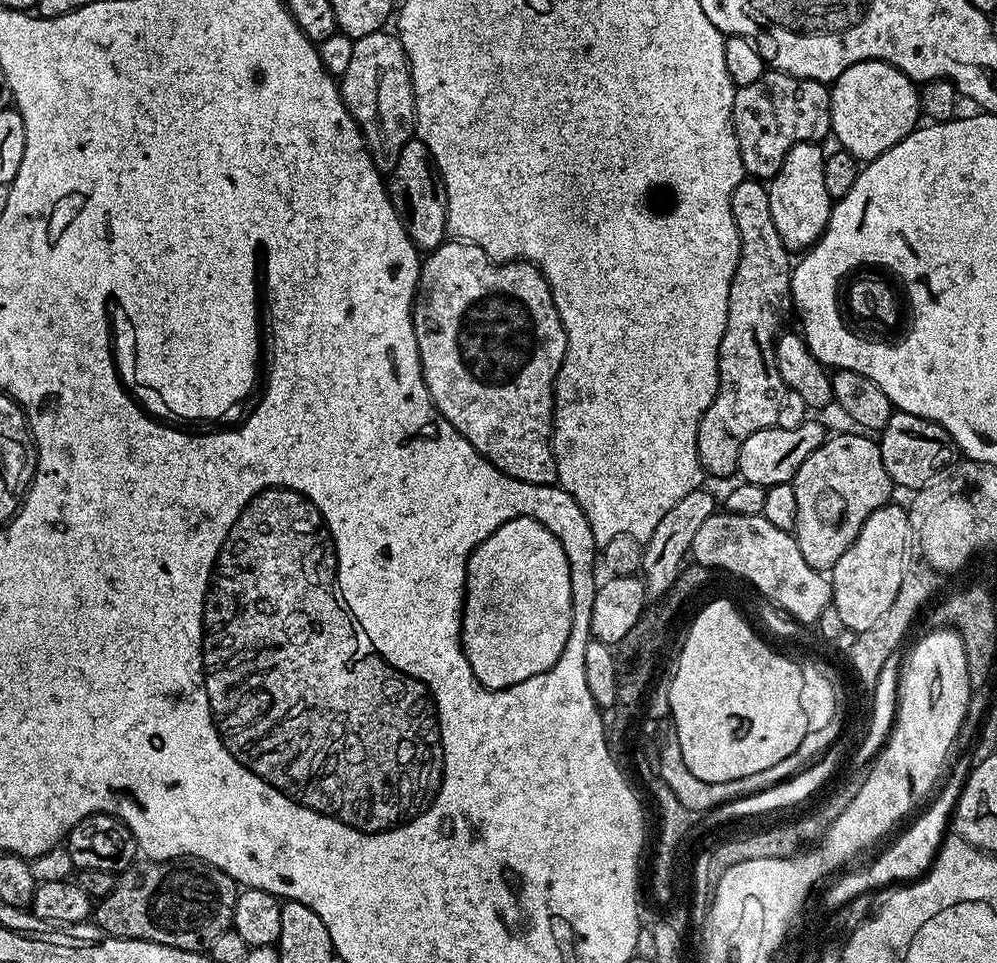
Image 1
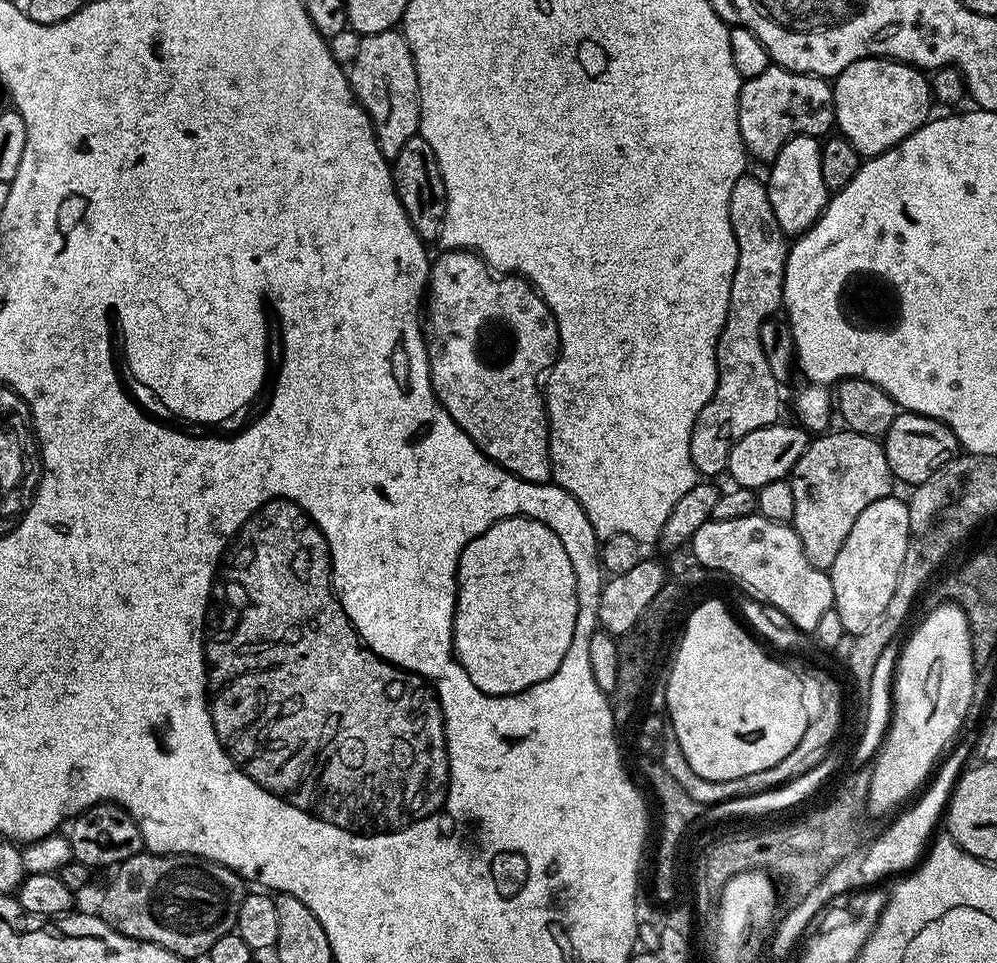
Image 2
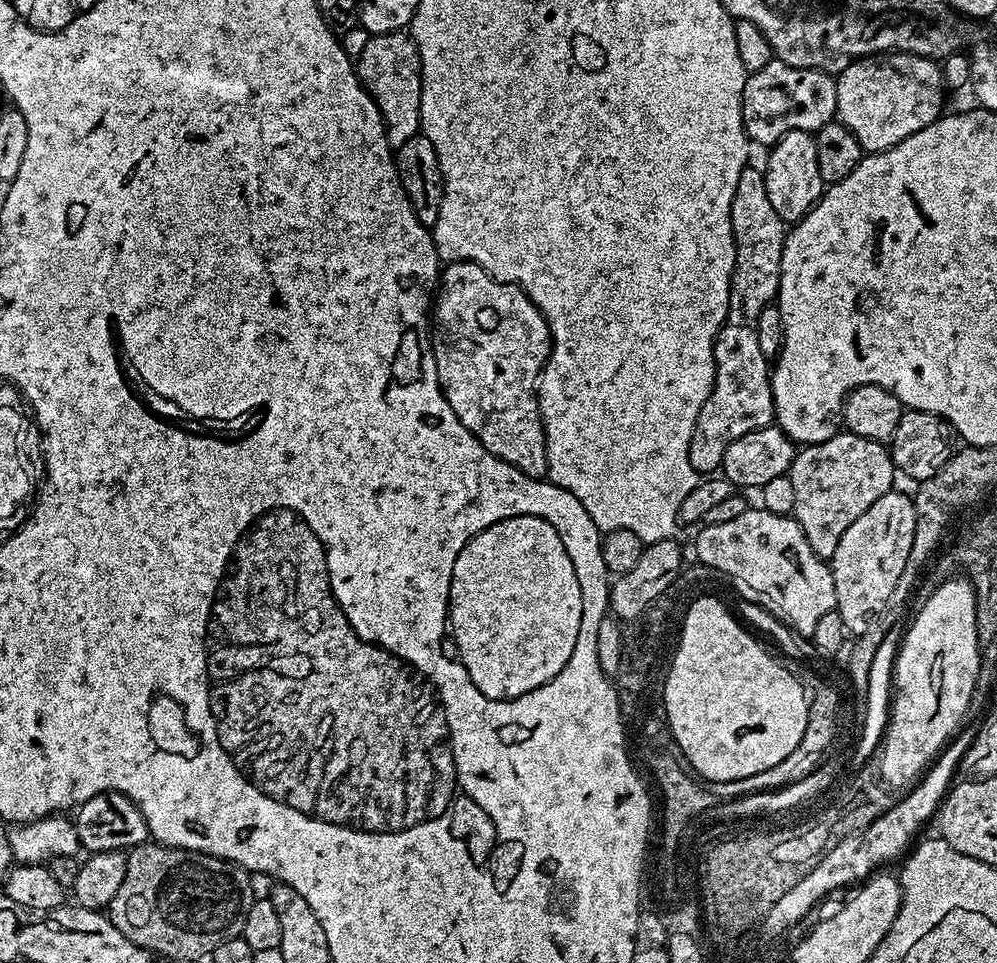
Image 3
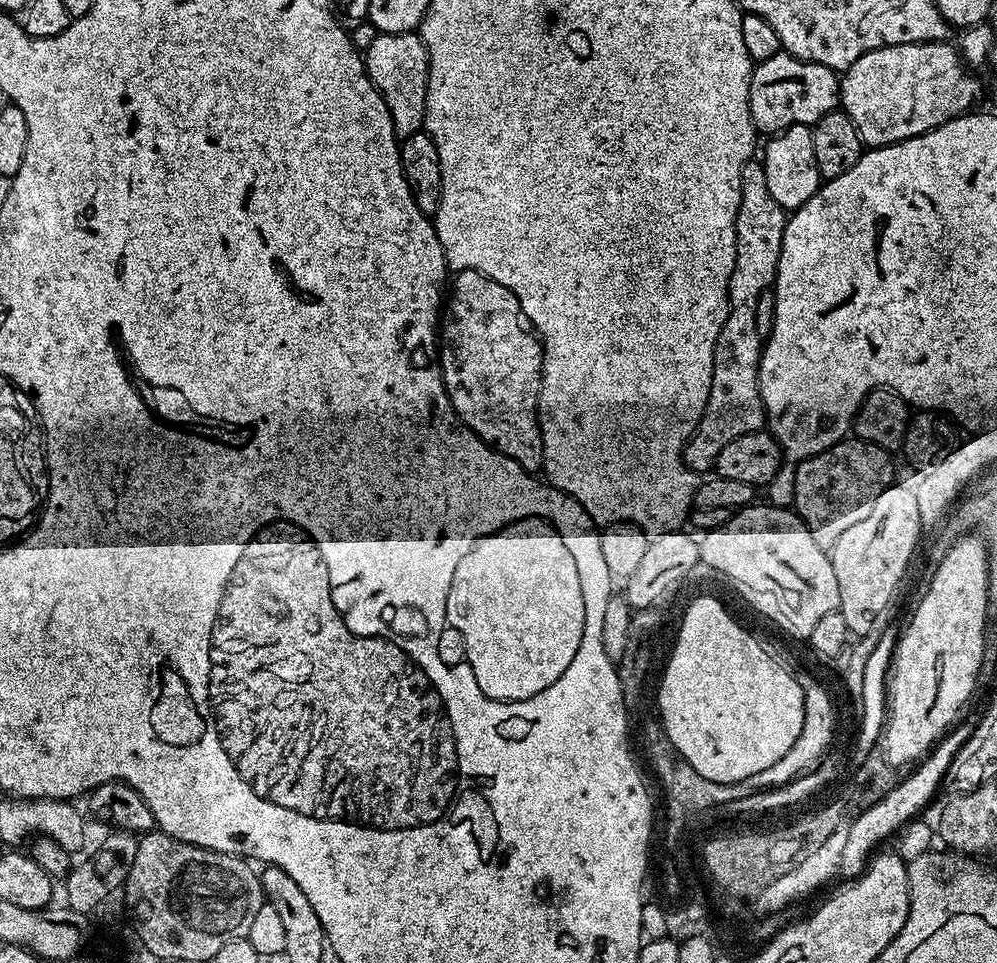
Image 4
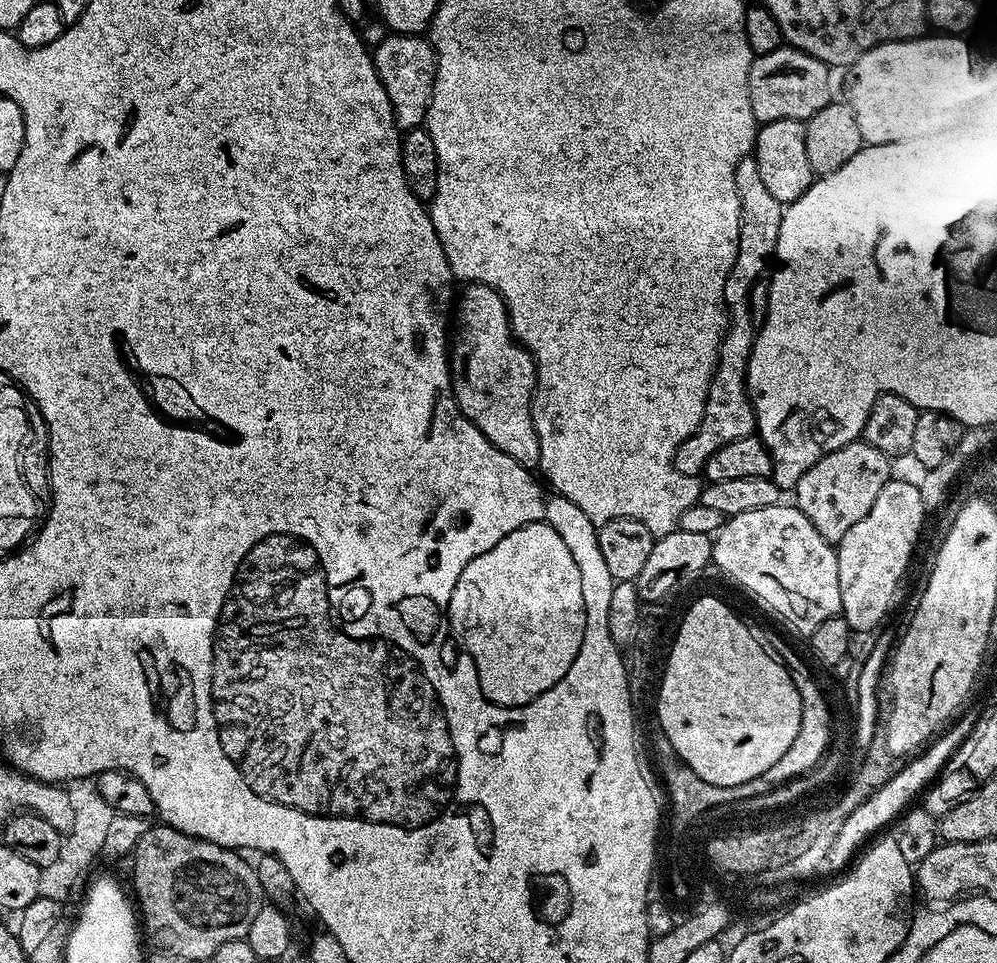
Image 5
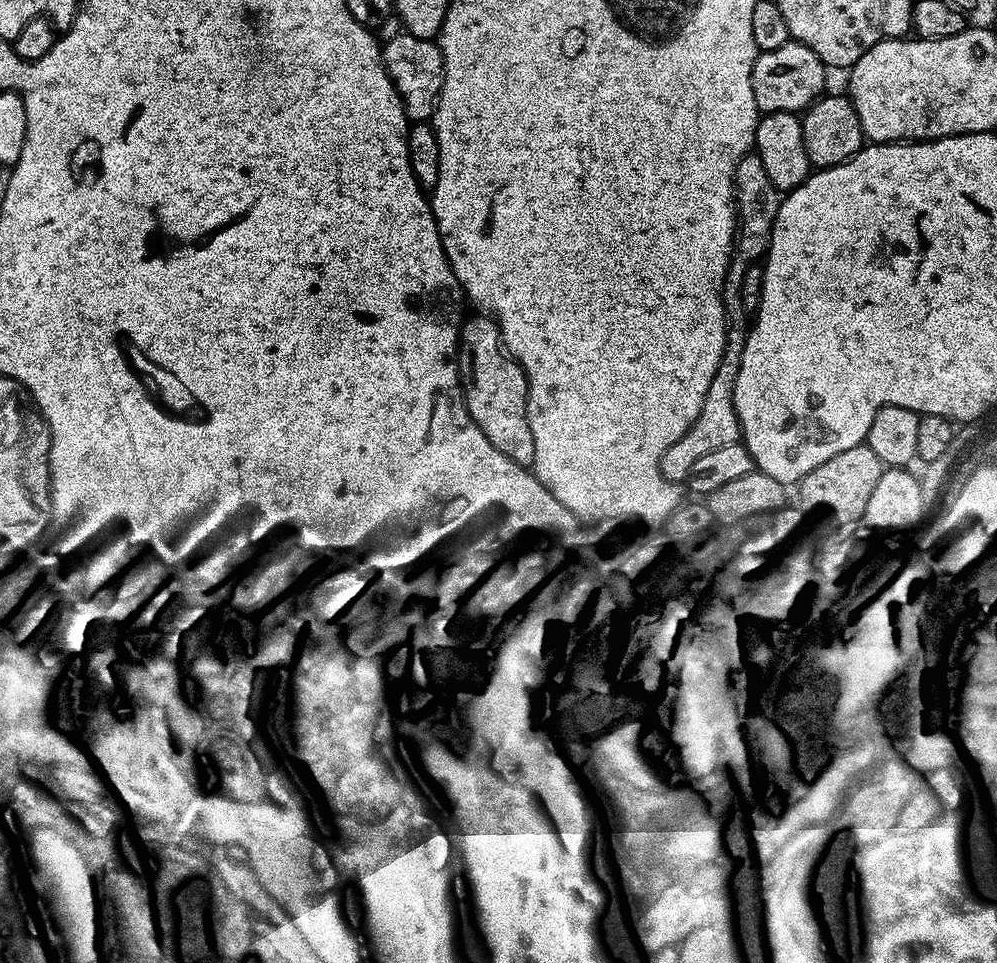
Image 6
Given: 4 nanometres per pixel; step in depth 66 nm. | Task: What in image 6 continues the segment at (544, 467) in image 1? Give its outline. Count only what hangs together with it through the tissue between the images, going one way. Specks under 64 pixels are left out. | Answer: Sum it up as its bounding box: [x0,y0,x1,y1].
[458,314,534,469]

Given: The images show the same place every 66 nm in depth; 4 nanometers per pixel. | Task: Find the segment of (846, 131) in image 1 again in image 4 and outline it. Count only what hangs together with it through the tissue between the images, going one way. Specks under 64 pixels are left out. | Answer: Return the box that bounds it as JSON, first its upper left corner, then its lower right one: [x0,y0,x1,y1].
[839,43,980,149]

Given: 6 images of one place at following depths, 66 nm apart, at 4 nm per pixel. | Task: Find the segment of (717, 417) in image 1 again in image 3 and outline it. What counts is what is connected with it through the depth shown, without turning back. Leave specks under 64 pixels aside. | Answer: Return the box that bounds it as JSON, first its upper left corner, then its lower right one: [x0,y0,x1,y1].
[688,166,786,474]

